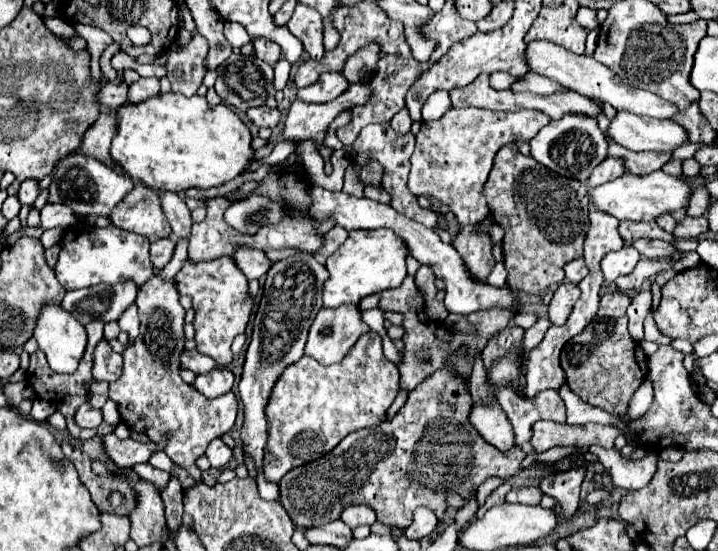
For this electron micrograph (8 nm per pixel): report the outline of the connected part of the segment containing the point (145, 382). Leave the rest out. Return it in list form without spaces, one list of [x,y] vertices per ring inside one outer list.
[[[152,276],[136,298],[140,314],[140,336],[132,340],[124,350],[124,372],[122,378],[110,384],[110,400],[118,404],[122,422],[136,432],[146,434],[152,442],[166,438],[166,454],[182,466],[194,480],[200,480],[196,460],[204,456],[208,444],[226,434],[236,420],[236,396],[232,392],[206,398],[192,384],[180,378],[180,354],[184,352],[184,308],[178,300],[174,282],[162,282]]]

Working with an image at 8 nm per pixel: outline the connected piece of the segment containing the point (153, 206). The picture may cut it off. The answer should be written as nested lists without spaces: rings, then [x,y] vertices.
[[[136,182],[134,192],[122,200],[120,208],[110,214],[114,226],[146,238],[168,238],[170,224],[156,202],[156,192],[142,182]]]

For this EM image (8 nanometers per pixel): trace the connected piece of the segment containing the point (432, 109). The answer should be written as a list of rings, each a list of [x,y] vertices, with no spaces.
[[[436,91],[424,103],[422,118],[424,120],[438,120],[440,116],[444,116],[448,112],[448,108],[452,108],[449,93],[447,91]]]

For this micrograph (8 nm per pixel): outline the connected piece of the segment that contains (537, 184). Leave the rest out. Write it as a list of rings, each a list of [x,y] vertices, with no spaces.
[[[508,144],[494,158],[484,196],[494,222],[504,228],[508,288],[514,294],[530,296],[558,286],[564,278],[564,266],[582,256],[582,244],[590,226],[586,184],[548,170],[532,156],[522,156],[516,144]]]

